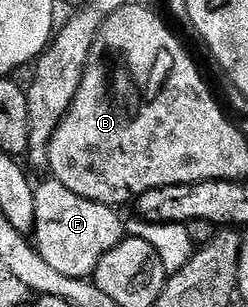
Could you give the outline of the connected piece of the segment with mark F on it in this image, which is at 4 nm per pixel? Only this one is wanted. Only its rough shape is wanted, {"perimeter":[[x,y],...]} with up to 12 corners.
{"perimeter":[[55,177],[36,187],[34,247],[82,279],[126,237],[115,206]]}

